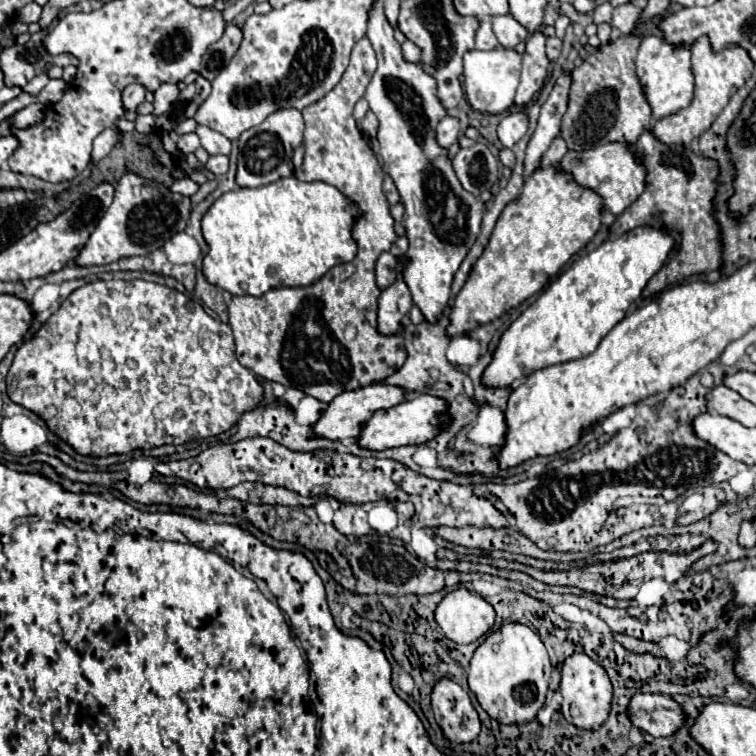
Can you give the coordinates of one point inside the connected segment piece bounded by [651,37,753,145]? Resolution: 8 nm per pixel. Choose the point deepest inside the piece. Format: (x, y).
(717, 76)

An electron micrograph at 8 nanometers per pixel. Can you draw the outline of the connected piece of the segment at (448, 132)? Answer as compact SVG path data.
M445 117L441 119L439 127L437 127L437 141L441 147L449 147L451 143L455 143L459 139L459 119L457 117Z

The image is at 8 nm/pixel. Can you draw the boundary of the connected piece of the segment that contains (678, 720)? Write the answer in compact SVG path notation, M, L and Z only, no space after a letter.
M637 693L629 705L629 717L635 727L653 737L669 737L685 723L681 705L657 693Z

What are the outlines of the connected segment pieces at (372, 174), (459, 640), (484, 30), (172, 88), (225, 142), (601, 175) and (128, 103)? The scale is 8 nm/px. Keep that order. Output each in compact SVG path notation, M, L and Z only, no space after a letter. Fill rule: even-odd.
M367 37L359 39L351 51L351 61L347 71L343 73L341 81L327 93L321 101L309 105L303 109L303 119L305 119L305 159L303 165L295 169L295 177L299 181L325 181L333 187L337 187L351 203L359 207L361 217L353 221L353 239L357 243L357 255L349 263L341 263L331 267L317 283L309 287L279 287L271 289L263 297L233 297L229 305L229 325L233 329L235 345L237 345L237 359L243 367L251 369L255 375L277 381L283 387L295 387L301 389L305 395L311 395L323 403L329 403L333 397L337 397L343 391L359 389L365 385L371 385L375 381L383 381L397 369L407 359L407 351L403 347L403 337L401 333L397 335L381 335L377 331L377 297L379 297L379 287L375 285L375 261L383 251L389 251L393 241L397 239L393 231L393 217L389 213L389 203L381 191L383 183L383 169L377 163L367 139L361 135L361 131L355 125L353 119L353 105L363 97L373 73L377 69L377 59L375 51L369 43ZM353 325L357 329L357 335L353 341L347 341L343 337L345 327Z
M459 587L445 595L435 611L445 637L457 645L475 643L495 623L495 609L481 595Z
M481 21L479 23L479 29L477 29L477 35L475 35L475 49L495 49L499 45L493 29L491 29L491 21Z
M163 83L163 85L155 91L155 101L153 101L153 105L155 105L155 115L161 115L161 113L169 111L171 105L173 105L173 101L177 99L177 95L179 95L177 85L173 85L173 83Z
M197 127L195 131L201 139L201 147L209 153L209 155L229 155L231 151L231 141L227 137L223 137L221 133L209 129L209 127Z
M607 143L587 151L569 151L561 161L559 169L569 173L573 181L585 189L595 191L601 197L603 213L623 213L645 189L645 167L635 161L635 155L621 143Z
M127 85L127 89L123 89L123 109L137 109L143 101L145 101L145 89L141 85Z

